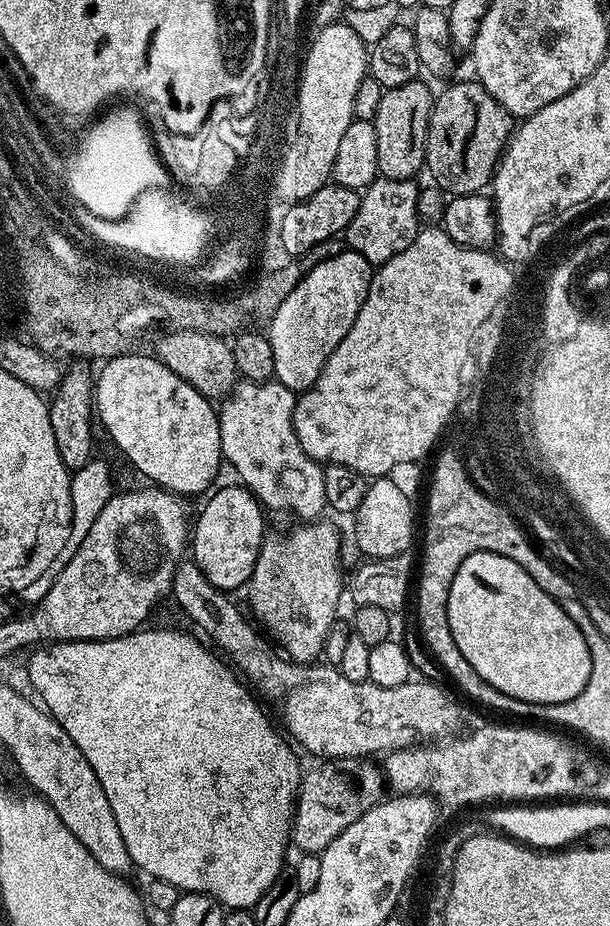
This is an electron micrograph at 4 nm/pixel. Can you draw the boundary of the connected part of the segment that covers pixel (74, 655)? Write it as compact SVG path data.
M145 627L122 638L66 640L53 643L51 646L37 647L28 660L28 680L32 683L33 690L40 695L39 703L59 722L62 730L70 734L74 746L82 750L94 774L98 774L98 782L102 782L102 790L106 790L110 810L114 810L114 822L118 822L122 842L126 842L126 850L130 850L133 865L137 869L141 868L146 874L145 877L170 882L179 888L181 893L197 892L209 896L225 909L255 909L262 894L270 890L272 883L286 868L284 855L287 854L288 848L290 849L296 795L300 792L302 779L300 760L292 753L293 745L283 735L280 737L276 733L275 726L268 721L267 714L252 698L253 693L245 687L241 677L227 663L224 665L219 660L221 657L203 639L195 640L190 633L175 632L172 628L152 627Z

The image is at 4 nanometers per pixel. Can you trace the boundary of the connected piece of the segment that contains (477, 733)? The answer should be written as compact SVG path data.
M488 724L485 728L476 728L473 732L468 732L465 736L460 736L457 740L445 739L443 742L428 742L423 746L409 746L407 748L397 748L395 752L389 752L383 757L382 771L386 777L386 784L393 793L410 796L413 794L427 794L435 798L441 805L449 804L452 808L464 808L467 804L487 805L490 802L548 802L553 798L564 798L567 792L572 792L576 788L576 764L572 761L572 752L556 736L551 736L548 732L539 732L536 726L524 726L528 728L507 728L504 724Z

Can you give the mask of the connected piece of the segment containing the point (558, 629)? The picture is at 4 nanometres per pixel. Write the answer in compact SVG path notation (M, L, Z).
M470 554L454 575L449 592L450 633L462 656L474 666L481 678L502 694L530 704L561 704L578 698L590 678L592 655L582 630L566 614L564 604L543 590L543 583L530 578L518 562L502 554Z

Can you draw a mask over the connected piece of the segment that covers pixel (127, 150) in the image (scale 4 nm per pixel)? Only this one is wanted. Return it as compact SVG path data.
M132 108L107 112L81 138L72 157L63 161L62 176L65 181L68 179L68 188L81 209L98 218L118 220L127 215L143 192L167 189L170 175L156 153L145 117Z

